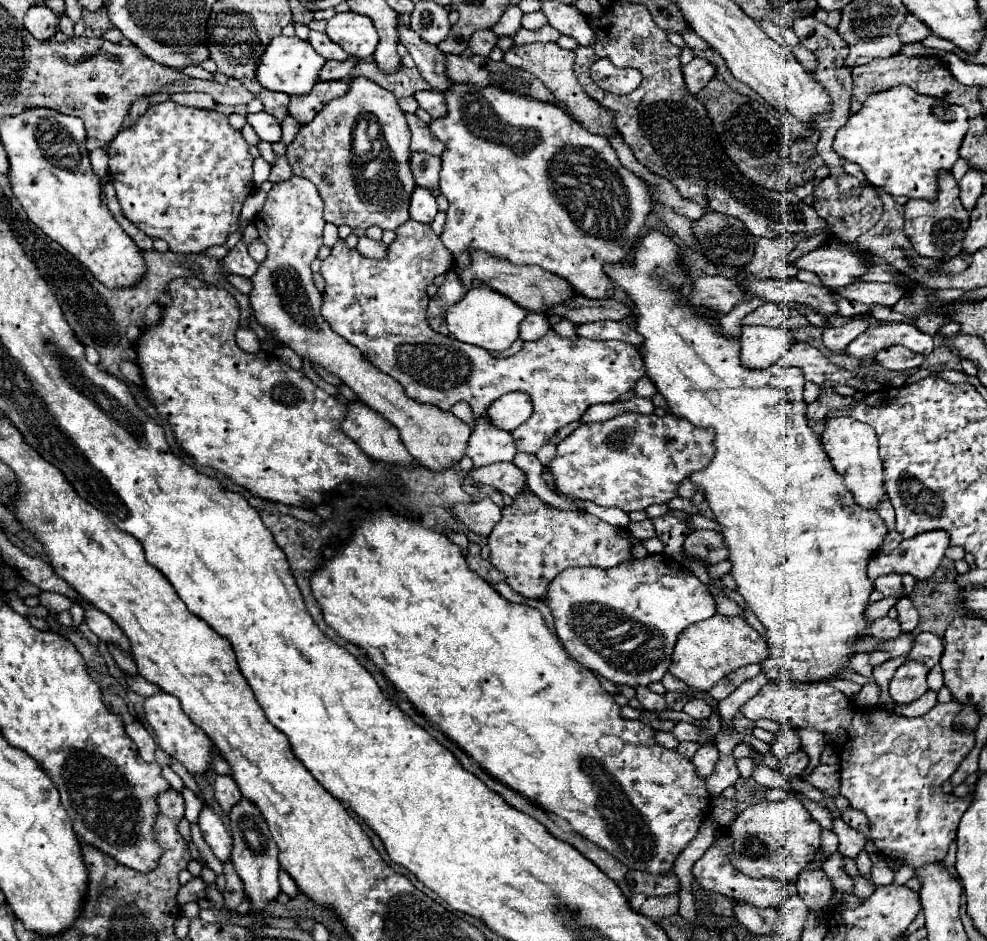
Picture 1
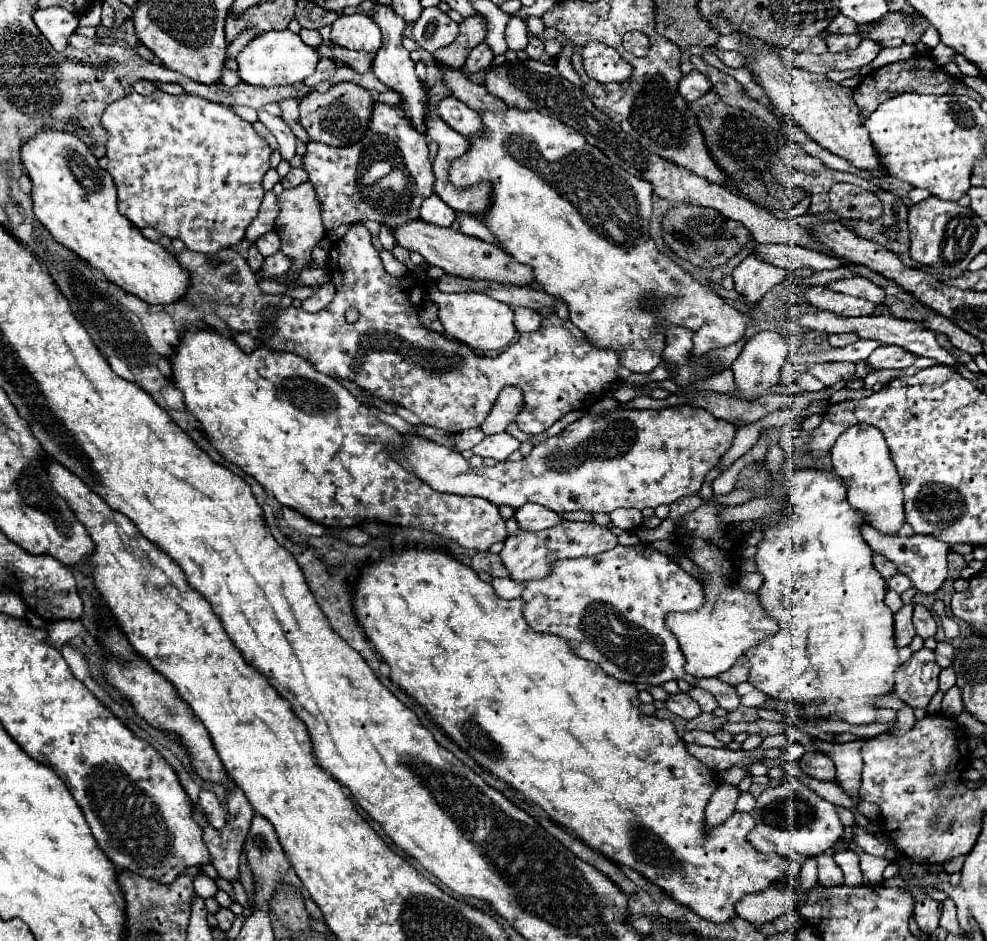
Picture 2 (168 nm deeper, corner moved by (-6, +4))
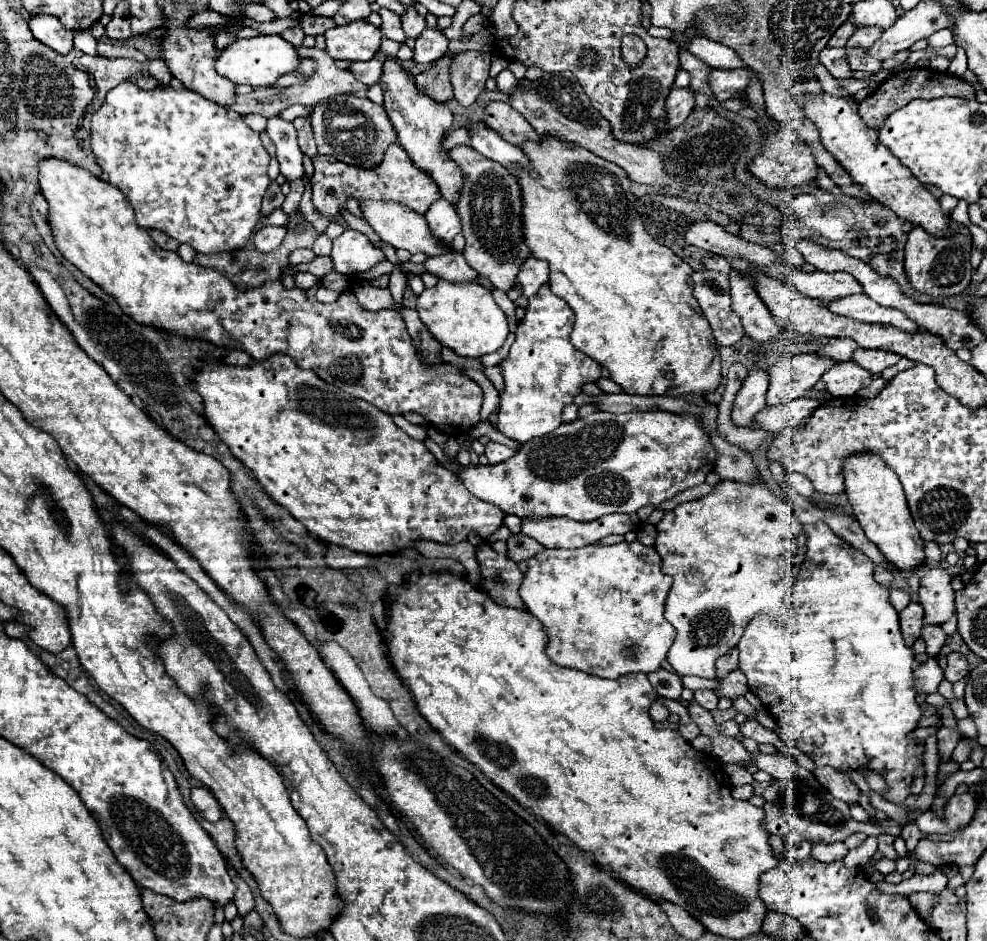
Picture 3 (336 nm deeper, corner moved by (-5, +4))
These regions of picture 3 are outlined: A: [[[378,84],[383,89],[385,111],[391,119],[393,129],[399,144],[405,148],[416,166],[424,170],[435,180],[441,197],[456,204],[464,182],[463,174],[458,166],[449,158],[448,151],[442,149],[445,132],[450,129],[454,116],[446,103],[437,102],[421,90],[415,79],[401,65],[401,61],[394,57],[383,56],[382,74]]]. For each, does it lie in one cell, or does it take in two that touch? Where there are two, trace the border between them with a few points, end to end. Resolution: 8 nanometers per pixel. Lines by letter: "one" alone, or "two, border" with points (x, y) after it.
A: one

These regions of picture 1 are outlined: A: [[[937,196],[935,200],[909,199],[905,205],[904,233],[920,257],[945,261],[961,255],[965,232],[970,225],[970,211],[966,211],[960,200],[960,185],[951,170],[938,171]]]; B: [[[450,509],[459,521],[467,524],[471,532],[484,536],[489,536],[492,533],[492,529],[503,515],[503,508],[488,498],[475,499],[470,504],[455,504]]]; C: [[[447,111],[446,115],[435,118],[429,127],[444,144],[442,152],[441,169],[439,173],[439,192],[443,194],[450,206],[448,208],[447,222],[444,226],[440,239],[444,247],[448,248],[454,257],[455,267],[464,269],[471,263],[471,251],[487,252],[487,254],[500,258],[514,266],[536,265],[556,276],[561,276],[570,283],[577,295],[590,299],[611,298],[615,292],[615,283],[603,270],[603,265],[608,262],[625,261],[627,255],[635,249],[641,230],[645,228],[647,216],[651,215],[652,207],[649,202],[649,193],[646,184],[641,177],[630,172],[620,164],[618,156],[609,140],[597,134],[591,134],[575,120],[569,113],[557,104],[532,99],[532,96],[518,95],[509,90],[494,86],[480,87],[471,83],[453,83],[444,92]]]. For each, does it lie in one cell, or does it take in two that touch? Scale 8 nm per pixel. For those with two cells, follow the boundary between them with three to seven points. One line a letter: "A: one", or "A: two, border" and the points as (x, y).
A: one
B: one
C: one

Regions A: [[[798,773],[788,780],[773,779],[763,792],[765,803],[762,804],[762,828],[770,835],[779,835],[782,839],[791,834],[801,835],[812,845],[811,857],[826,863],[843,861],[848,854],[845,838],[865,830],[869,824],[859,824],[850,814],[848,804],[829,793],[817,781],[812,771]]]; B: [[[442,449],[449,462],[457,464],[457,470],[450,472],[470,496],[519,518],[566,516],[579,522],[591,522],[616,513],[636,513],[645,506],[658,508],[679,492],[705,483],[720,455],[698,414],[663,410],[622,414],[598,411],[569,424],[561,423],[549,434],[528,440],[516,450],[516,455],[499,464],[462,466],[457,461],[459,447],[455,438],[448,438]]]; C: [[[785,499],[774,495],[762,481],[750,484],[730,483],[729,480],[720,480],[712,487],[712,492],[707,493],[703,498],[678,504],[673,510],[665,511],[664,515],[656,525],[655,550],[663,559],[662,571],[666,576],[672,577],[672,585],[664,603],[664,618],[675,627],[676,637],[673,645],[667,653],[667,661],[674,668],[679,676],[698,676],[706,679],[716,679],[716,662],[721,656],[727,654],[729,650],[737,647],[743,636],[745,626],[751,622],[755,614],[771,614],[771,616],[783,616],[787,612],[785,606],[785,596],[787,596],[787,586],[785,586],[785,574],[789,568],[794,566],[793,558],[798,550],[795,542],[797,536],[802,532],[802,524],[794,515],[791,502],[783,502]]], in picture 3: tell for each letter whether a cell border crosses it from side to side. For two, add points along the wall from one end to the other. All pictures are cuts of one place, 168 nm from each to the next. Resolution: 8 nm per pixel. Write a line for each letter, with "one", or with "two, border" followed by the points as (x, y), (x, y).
A: two, border (843, 841), (815, 843), (812, 845)
B: one
C: one

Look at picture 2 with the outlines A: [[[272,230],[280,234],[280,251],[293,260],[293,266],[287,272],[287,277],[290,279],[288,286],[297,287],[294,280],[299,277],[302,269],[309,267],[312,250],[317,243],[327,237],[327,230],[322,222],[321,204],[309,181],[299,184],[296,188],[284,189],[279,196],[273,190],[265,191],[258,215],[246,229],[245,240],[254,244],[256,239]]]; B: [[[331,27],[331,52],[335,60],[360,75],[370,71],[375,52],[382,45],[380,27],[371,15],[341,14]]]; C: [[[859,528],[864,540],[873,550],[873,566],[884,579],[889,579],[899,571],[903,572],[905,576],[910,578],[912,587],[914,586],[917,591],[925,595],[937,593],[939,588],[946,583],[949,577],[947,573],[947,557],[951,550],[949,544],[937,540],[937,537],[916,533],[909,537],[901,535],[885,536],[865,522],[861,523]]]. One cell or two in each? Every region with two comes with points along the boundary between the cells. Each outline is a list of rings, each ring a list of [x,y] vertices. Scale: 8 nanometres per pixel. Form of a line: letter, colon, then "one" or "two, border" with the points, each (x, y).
A: two, border (278, 196), (278, 213), (272, 226), (273, 229)
B: two, border (332, 44), (353, 49), (374, 53)
C: two, border (873, 551), (882, 554), (898, 571)

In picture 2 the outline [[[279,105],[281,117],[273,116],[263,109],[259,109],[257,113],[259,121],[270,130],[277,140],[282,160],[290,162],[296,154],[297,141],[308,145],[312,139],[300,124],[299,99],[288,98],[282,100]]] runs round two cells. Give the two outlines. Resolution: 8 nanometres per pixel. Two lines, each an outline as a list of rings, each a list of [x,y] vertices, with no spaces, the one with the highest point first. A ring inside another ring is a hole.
[[[288,98],[282,100],[279,105],[282,113],[281,120],[284,120],[284,122],[288,124],[294,135],[296,135],[297,141],[302,142],[304,145],[308,145],[312,139],[310,135],[307,134],[306,130],[304,130],[302,124],[300,124],[299,99]]]
[[[263,109],[257,111],[259,121],[270,130],[271,134],[277,140],[277,144],[280,146],[279,152],[281,154],[282,160],[290,162],[297,149],[297,137],[289,128],[288,124],[281,120],[279,116],[273,116]]]

